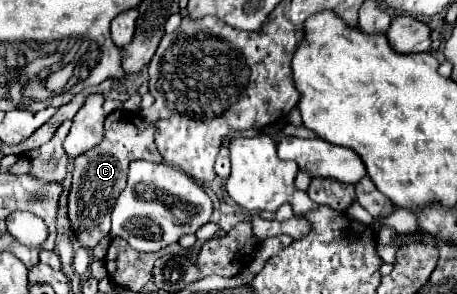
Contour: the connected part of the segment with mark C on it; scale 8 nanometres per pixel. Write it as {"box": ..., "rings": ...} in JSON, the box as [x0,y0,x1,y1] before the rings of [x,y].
{"box":[69,110,161,248],"rings":[[[115,110],[105,118],[105,138],[99,148],[75,158],[73,186],[69,192],[69,218],[81,246],[93,248],[99,240],[109,236],[111,208],[119,192],[125,188],[129,164],[139,158],[155,158],[155,162],[161,162],[161,156],[153,144],[153,132],[153,124],[145,122],[139,114]]]}

